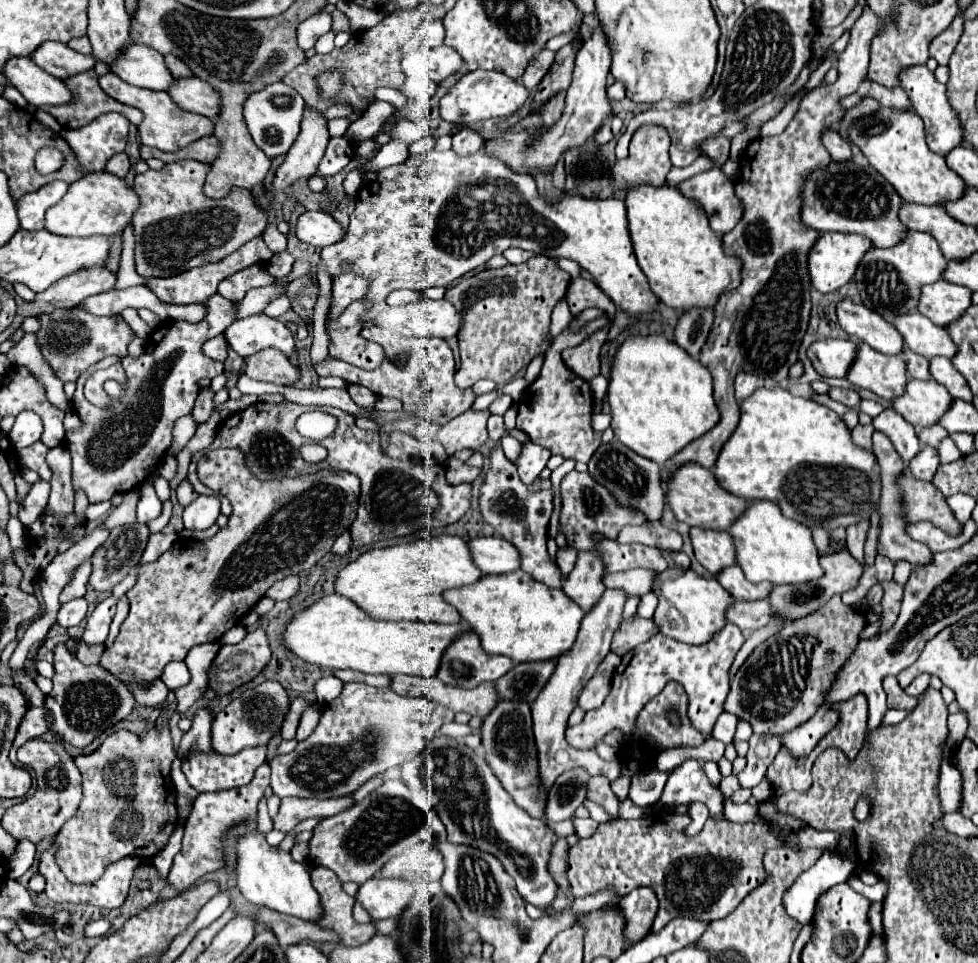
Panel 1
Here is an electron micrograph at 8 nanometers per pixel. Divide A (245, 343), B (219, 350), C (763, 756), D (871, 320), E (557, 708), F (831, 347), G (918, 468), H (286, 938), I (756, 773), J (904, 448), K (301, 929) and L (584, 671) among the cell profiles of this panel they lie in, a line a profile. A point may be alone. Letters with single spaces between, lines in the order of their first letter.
A
B
C I
D
E L
F
G
H K
J

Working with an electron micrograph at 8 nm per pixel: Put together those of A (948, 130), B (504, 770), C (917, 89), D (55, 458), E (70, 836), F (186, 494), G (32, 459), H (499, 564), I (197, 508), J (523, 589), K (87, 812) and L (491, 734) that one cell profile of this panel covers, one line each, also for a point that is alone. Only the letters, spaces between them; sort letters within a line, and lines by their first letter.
A C
B L
D
E K
F
G
H
I
J

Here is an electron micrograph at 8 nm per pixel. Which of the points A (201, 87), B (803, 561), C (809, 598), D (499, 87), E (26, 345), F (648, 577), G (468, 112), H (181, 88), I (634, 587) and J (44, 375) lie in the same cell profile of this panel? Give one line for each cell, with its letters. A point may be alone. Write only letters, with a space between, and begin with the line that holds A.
A H
B
C
D G
E J
F I

